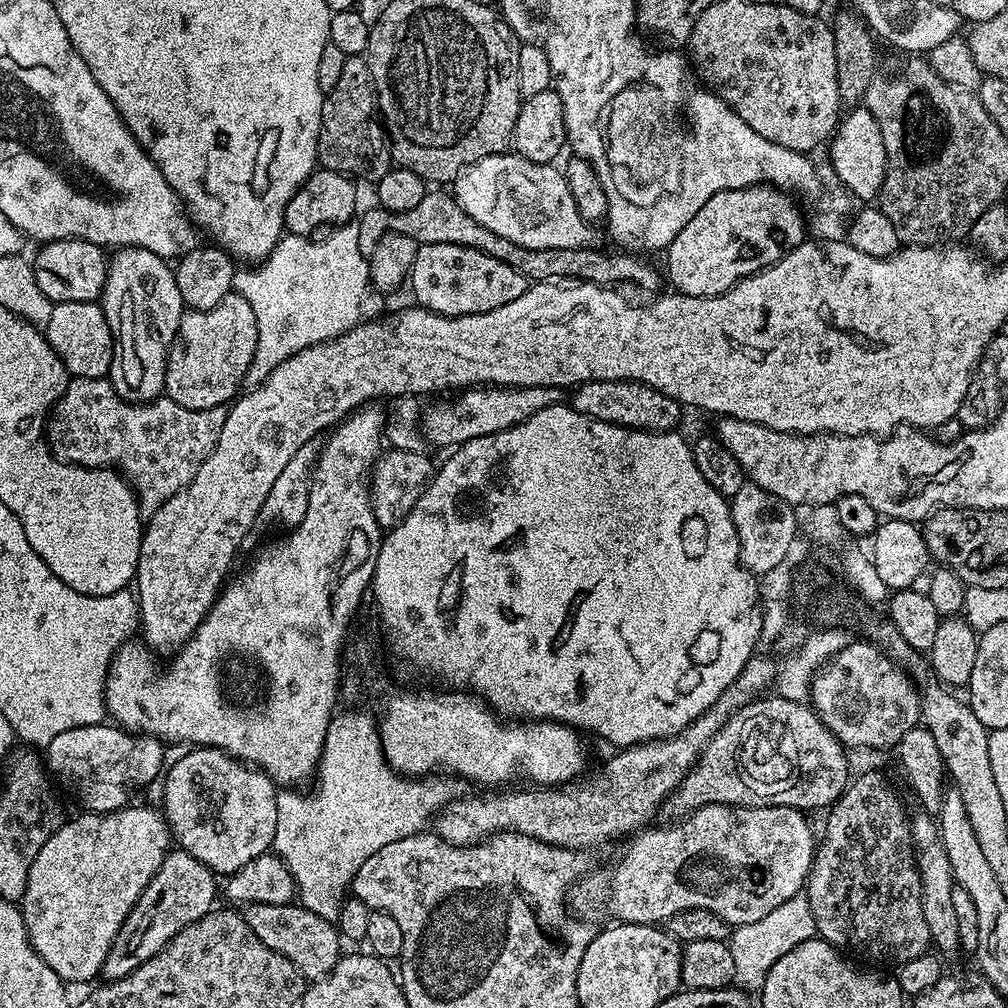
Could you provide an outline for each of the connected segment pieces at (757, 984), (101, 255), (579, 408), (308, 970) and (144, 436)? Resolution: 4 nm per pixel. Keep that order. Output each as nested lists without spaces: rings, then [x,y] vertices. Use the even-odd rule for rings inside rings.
[[[804,894],[786,898],[782,906],[774,906],[774,910],[758,918],[758,922],[735,925],[726,941],[730,955],[734,957],[735,987],[749,994],[763,988],[766,974],[770,974],[770,966],[774,966],[774,962],[778,962],[782,954],[790,954],[794,946],[813,939],[816,935],[814,914],[810,914],[810,902]]]
[[[49,240],[37,248],[40,249],[32,260],[34,278],[38,278],[42,294],[46,294],[53,304],[101,299],[110,263],[109,253],[101,245],[85,240]]]
[[[587,380],[572,394],[570,406],[578,414],[617,424],[620,428],[638,428],[641,432],[671,432],[677,427],[682,412],[677,400],[636,380]]]
[[[299,902],[290,904],[250,904],[243,909],[242,915],[244,921],[250,926],[250,930],[254,930],[254,934],[258,934],[258,938],[262,938],[262,942],[266,942],[266,946],[270,946],[270,950],[282,954],[282,958],[288,958],[296,969],[299,970],[300,975],[304,977],[305,981],[315,982],[321,980],[340,961],[342,937],[335,923],[322,918],[318,914],[314,914]]]
[[[72,378],[59,400],[52,405],[46,420],[46,443],[53,456],[82,468],[110,468],[120,473],[132,486],[140,502],[140,515],[153,516],[174,494],[178,494],[198,474],[202,462],[210,458],[218,438],[222,438],[222,426],[226,422],[228,408],[186,410],[178,406],[168,395],[161,394],[147,402],[133,402],[116,392],[111,379]]]

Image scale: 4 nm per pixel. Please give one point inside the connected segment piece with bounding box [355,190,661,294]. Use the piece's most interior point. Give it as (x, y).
(438, 219)

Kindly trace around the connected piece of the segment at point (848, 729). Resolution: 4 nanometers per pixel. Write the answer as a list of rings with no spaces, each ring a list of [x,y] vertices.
[[[867,643],[844,644],[840,652],[817,669],[811,683],[810,704],[823,724],[849,749],[892,750],[906,730],[921,723],[920,690],[913,677],[895,664],[883,648]]]

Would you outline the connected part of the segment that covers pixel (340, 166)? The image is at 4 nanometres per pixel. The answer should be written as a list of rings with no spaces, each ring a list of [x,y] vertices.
[[[364,56],[348,57],[334,90],[330,90],[324,97],[316,159],[320,168],[353,177],[357,181],[381,180],[394,166],[386,129],[378,119],[372,71]]]

